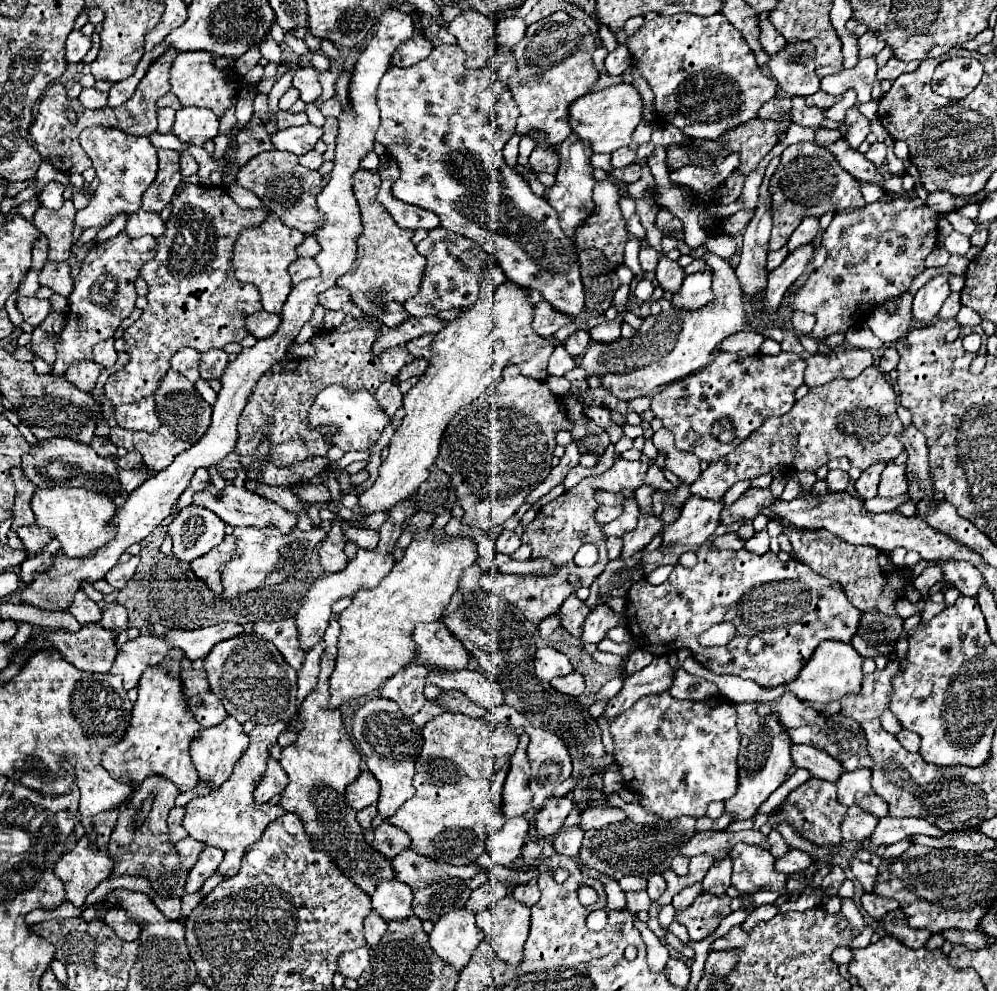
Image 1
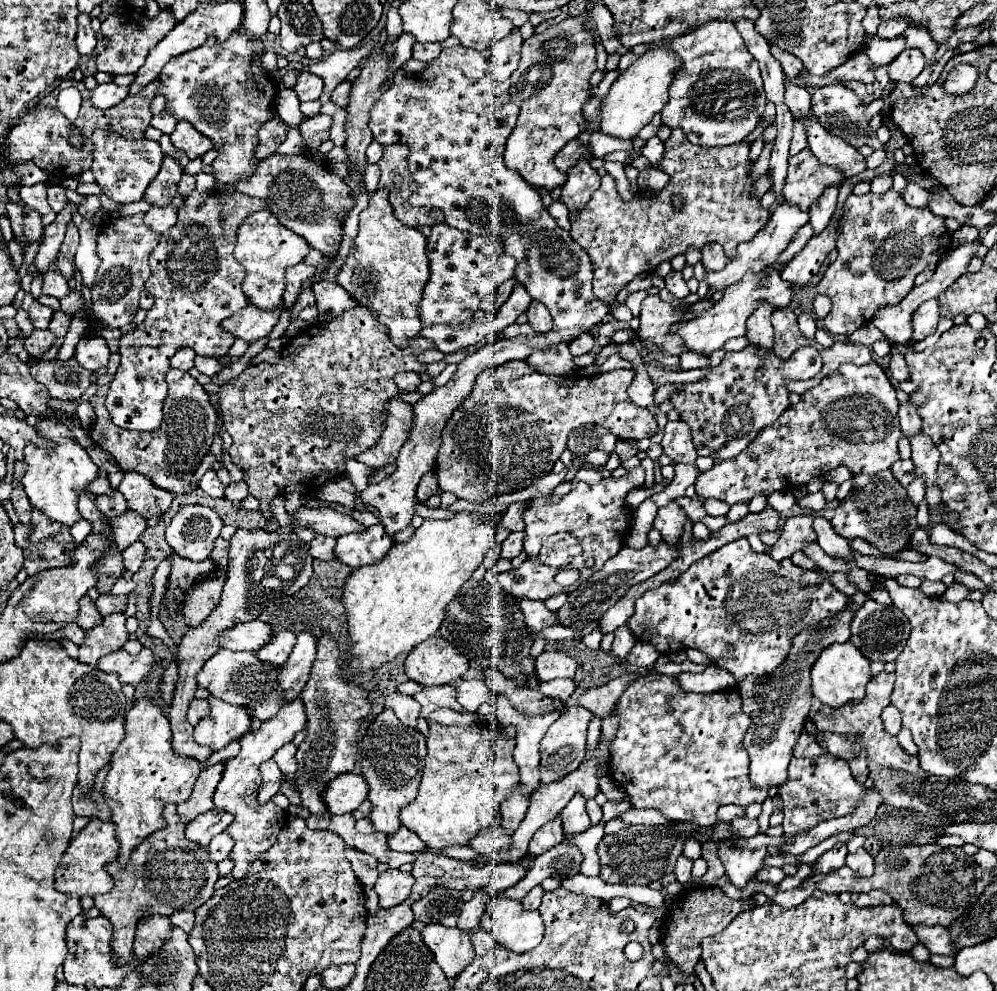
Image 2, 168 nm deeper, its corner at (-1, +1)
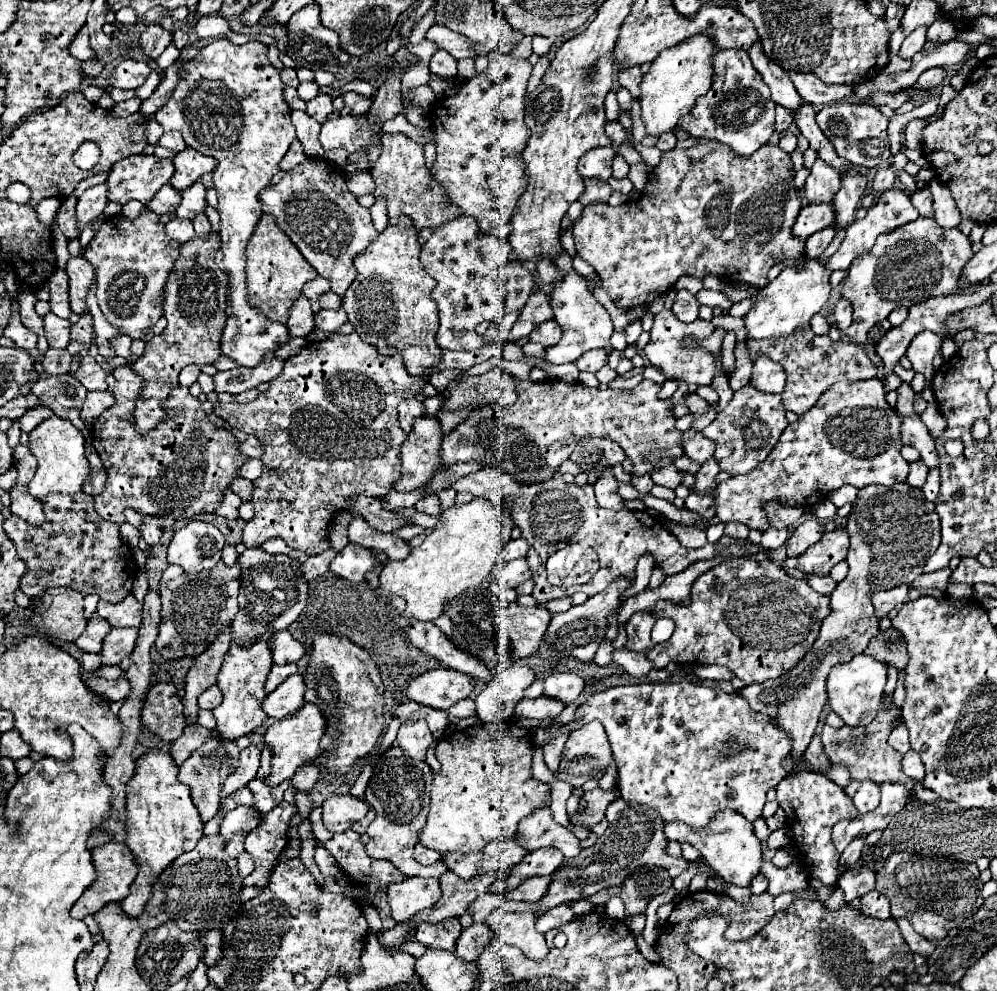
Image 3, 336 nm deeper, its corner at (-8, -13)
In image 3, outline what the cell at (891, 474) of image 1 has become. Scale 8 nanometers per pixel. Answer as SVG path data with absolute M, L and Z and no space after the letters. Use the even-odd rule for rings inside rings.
M921 459L915 461L915 463L911 463L911 473L907 477L909 485L911 487L923 487L925 479L927 479L927 471L929 471L929 467L925 467L925 463Z

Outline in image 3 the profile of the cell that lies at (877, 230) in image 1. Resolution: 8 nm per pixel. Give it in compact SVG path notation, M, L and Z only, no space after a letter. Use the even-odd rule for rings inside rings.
M919 217L913 223L907 223L899 227L897 231L879 235L875 241L875 247L871 253L857 257L843 281L843 297L853 303L853 323L847 329L847 335L853 343L867 343L867 333L871 327L881 323L883 319L889 317L893 309L899 307L911 307L913 303L921 303L921 299L931 299L933 295L953 295L953 293L973 293L981 287L981 283L975 283L971 289L961 289L959 287L959 277L965 267L965 263L973 257L971 243L967 235L963 235L959 229L943 229L935 223L931 217Z

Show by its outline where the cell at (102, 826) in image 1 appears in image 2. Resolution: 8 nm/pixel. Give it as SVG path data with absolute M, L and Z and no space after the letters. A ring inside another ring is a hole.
M96 817L78 833L78 837L70 843L66 853L62 855L62 863L56 869L56 889L62 893L74 893L78 897L84 895L100 895L108 893L114 885L110 873L106 871L106 863L114 861L118 855L118 837L114 821L100 821Z

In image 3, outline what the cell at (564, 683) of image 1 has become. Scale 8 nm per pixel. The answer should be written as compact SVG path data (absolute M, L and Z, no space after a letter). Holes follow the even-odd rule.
M541 695L537 699L529 699L529 697L521 699L515 707L515 713L517 713L517 717L541 721L541 719L555 719L563 709L565 709L565 705L561 705L561 701Z

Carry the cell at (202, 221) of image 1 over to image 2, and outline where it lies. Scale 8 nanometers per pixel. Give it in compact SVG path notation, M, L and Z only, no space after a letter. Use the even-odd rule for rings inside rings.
M194 191L190 193L190 197L186 197L184 205L178 209L178 223L160 237L160 243L150 255L152 275L146 281L146 289L152 293L154 305L146 313L142 325L138 325L132 333L124 333L120 337L122 363L108 385L108 397L106 397L106 409L118 427L130 431L158 429L158 425L162 423L162 403L166 397L164 377L170 367L172 355L180 347L192 347L198 355L224 357L232 347L232 343L236 341L236 337L232 333L226 333L220 325L226 317L244 309L250 303L250 299L242 293L244 267L234 259L232 251L234 251L238 225L248 215L260 209L266 209L266 203L262 199L248 197L238 191L214 193L214 195L200 195L198 191Z

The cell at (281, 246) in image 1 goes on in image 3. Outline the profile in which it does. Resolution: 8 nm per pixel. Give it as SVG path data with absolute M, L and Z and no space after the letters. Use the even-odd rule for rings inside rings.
M263 215L255 227L255 233L247 245L247 287L249 301L253 307L261 309L271 321L287 323L289 309L301 295L307 281L317 279L317 271L307 263L307 259L297 251L291 239L277 227L271 215Z

